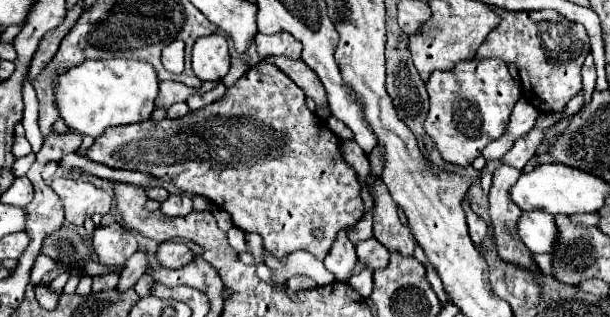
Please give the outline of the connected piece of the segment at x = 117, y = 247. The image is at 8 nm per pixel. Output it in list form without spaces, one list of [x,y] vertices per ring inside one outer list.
[[[113,223],[107,227],[95,229],[93,247],[99,263],[103,267],[115,269],[115,267],[123,267],[125,261],[137,251],[137,239],[135,235],[129,235],[127,227]]]

